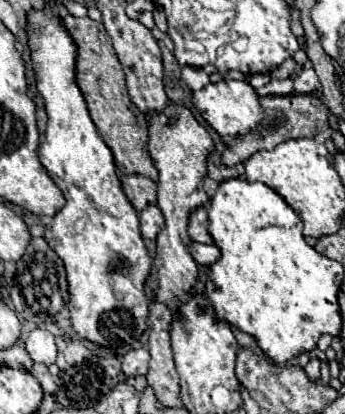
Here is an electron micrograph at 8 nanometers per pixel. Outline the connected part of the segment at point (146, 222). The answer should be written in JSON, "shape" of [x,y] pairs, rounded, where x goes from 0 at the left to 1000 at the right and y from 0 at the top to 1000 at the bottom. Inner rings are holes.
{"shape":[[[432,493],[420,507],[403,512],[403,531],[409,531],[409,565],[420,580],[449,580],[455,560],[472,551],[472,517],[461,507],[461,498]]]}

